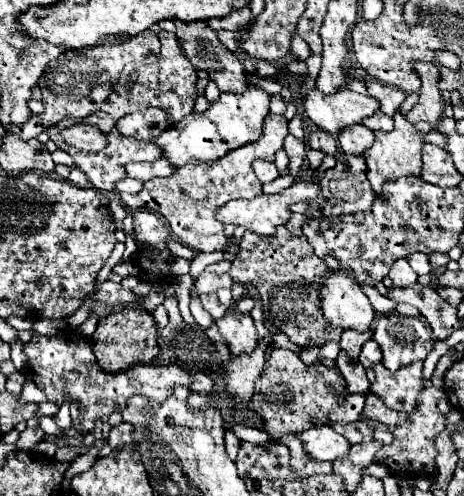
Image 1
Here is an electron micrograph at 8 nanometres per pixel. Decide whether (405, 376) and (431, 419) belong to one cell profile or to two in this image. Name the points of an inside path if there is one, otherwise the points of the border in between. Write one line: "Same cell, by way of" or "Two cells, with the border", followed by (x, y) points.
Two cells, with the border (370, 393), (381, 397), (386, 407), (390, 409), (397, 412), (411, 413), (416, 409), (417, 398), (424, 388)

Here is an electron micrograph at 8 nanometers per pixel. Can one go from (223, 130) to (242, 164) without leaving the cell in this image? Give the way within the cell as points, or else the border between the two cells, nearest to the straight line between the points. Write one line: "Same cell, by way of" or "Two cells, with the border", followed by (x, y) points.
Two cells, with the border (175, 168), (183, 167), (192, 161), (211, 164), (244, 145), (259, 141), (261, 134), (263, 134), (264, 121), (271, 114)

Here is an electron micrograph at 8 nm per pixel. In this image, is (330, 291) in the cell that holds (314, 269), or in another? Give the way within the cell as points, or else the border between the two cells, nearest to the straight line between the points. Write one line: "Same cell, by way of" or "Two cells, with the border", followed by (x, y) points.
Two cells, with the border (329, 270), (328, 275), (321, 280), (319, 306), (324, 319), (327, 320), (327, 324), (335, 328), (342, 328), (343, 330)

